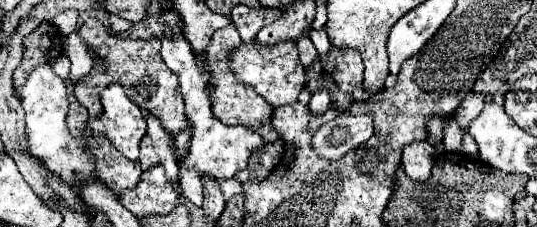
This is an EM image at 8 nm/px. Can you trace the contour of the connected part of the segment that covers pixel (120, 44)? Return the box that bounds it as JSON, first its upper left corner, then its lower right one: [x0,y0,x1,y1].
[75,18,187,142]

